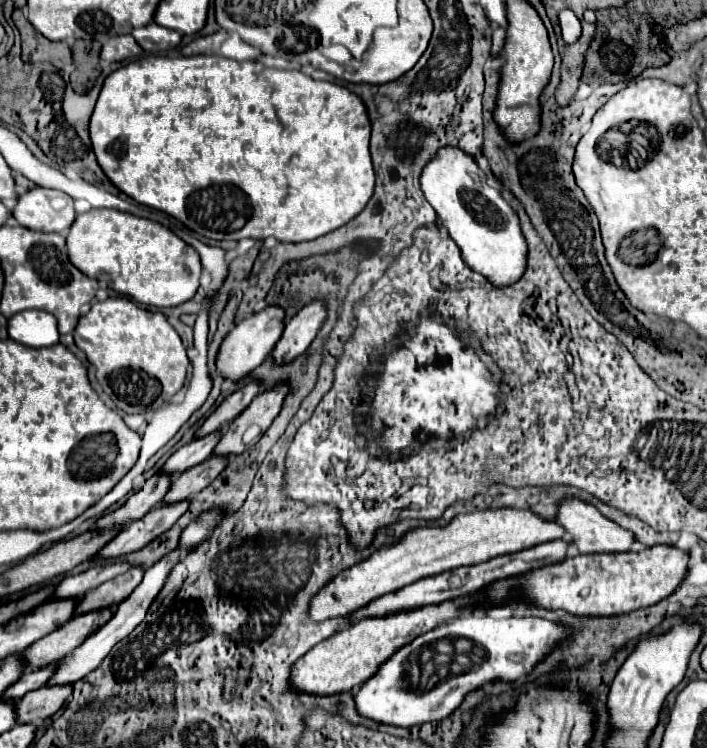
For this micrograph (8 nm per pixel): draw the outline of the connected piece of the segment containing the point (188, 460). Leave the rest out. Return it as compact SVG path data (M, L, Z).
M215 430L215 432L211 432L211 434L207 434L207 436L199 438L199 440L189 442L187 446L179 448L179 450L165 462L165 466L163 466L161 470L163 470L163 472L181 474L181 472L185 472L187 468L191 468L191 466L203 462L203 460L209 458L211 452L215 450L217 442L221 440L221 432L223 432L223 430Z

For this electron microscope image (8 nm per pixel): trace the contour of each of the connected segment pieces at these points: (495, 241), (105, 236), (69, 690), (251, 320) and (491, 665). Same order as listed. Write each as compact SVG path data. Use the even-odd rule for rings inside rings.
M455 148L439 150L437 158L425 166L421 174L421 190L435 208L449 236L459 246L463 262L489 278L497 288L511 286L521 280L527 268L527 242L519 228L515 210L503 200L499 190L483 184L485 174L469 154Z
M93 208L79 214L67 234L71 262L105 282L111 290L133 298L143 306L179 306L191 300L199 288L201 258L163 224L111 208Z
M73 684L43 686L25 694L25 698L17 702L19 722L37 724L37 720L45 720L53 716L71 694L73 694Z
M267 306L261 312L235 324L235 328L223 340L219 354L217 354L217 368L221 370L221 374L233 380L239 380L251 374L273 352L275 344L279 342L283 334L283 328L285 328L285 310L279 306Z
M483 614L461 616L417 636L385 660L353 694L355 708L369 720L403 728L443 720L461 704L467 692L481 684L489 684L495 678L515 680L527 674L561 638L567 638L569 634L571 628L543 618L525 616L497 620ZM513 654L521 654L523 662L513 662Z

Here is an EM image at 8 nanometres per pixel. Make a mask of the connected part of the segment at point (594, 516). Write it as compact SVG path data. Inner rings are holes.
M563 496L559 500L557 508L557 520L567 528L569 538L577 546L581 554L591 554L591 552L629 552L637 546L637 538L631 530L619 526L617 522L605 518L591 502L585 502L577 496Z

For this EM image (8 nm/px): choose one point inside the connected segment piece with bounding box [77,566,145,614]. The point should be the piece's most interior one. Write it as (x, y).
(111, 593)

